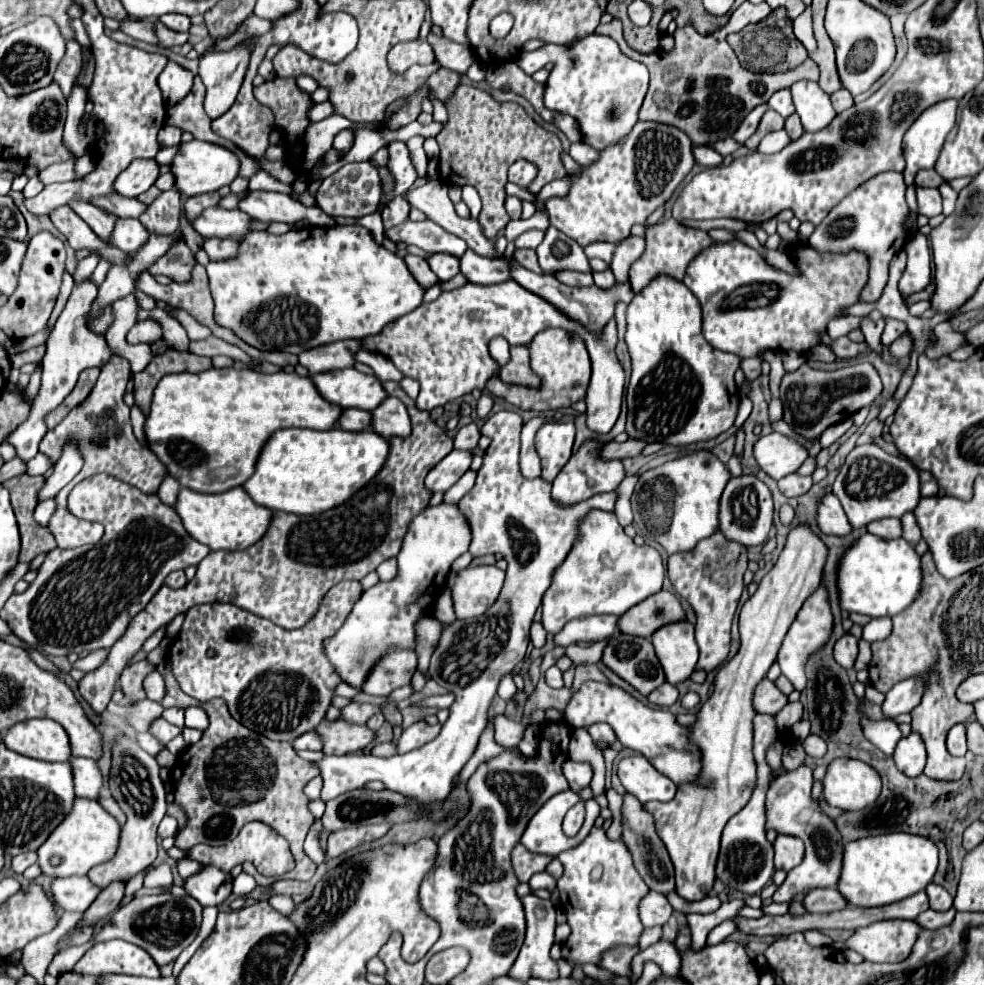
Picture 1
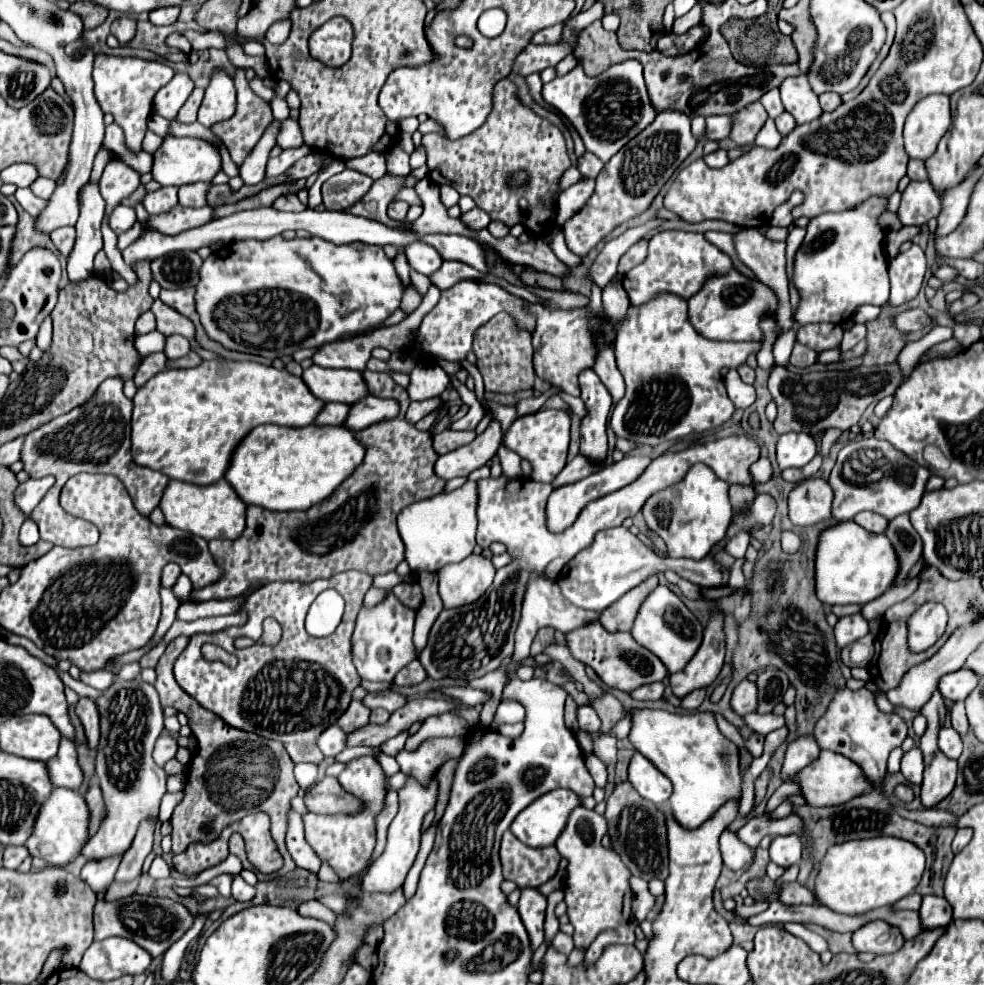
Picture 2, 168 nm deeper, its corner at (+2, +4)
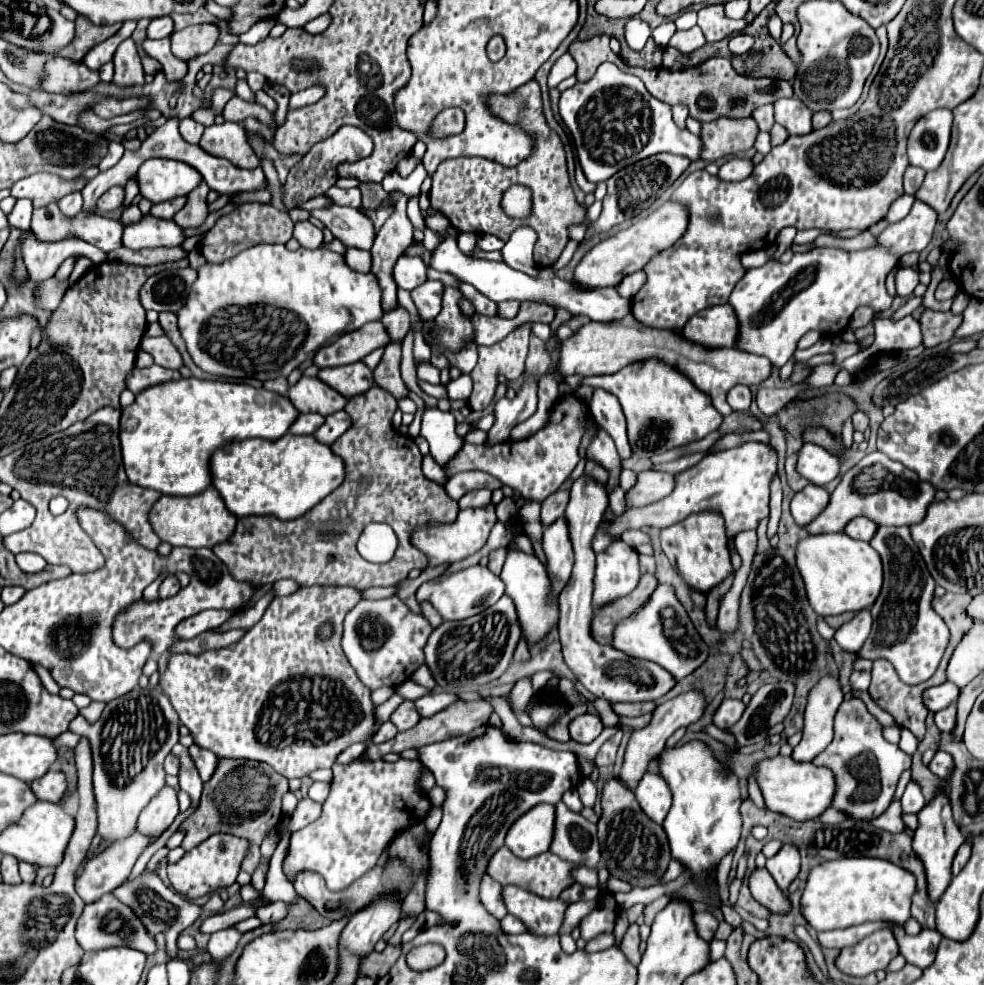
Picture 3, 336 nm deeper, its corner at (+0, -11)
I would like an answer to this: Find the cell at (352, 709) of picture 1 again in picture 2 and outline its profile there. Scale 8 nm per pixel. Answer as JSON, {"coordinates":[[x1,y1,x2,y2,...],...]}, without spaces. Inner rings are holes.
{"coordinates":[[385,690,385,692,369,692,365,698,363,698,363,704,371,710,375,708,385,708,387,712,395,712,399,710,401,706,405,706,405,698,399,694,399,692,393,692,393,690]]}

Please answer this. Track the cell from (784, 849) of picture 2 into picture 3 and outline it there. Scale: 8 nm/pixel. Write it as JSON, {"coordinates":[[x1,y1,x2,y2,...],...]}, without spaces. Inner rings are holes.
{"coordinates":[[783,845,775,857,767,859,767,869,781,891,787,891,791,881,799,875,799,863,799,851,795,845]]}

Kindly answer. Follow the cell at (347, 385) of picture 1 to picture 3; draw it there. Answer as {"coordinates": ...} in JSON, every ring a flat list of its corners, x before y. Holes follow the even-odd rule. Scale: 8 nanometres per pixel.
{"coordinates":[[305,375,289,389,287,397,293,403,293,407,297,407,299,413,331,415,335,411,341,411,347,403,343,395,321,383,321,379]]}

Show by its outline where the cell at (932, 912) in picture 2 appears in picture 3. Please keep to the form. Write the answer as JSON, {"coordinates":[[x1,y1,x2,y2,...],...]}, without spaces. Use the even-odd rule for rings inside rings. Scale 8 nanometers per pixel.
{"coordinates":[[891,923,889,929,893,931,893,935,895,935,897,943,899,943,899,953,907,959,907,963,911,963,911,965,915,965,919,969,927,969,933,963,937,945,943,939,941,935,937,935,935,929,933,931,923,929,917,937,905,935,901,925,897,925,897,923]]}

